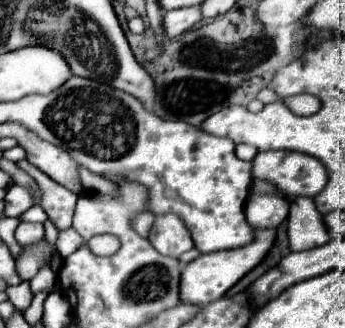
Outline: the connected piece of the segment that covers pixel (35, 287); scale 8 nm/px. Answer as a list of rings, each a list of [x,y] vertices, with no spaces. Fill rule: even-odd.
[[[45,265],[37,273],[37,277],[31,281],[31,291],[33,293],[39,293],[43,289],[55,291],[55,285],[57,285],[57,275],[51,271],[50,266]]]

